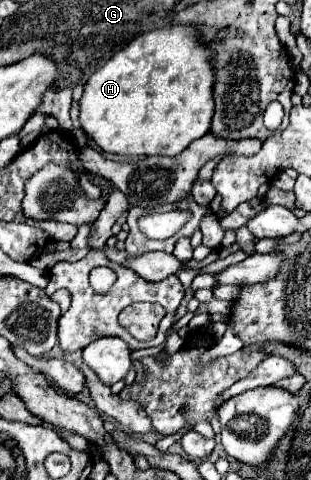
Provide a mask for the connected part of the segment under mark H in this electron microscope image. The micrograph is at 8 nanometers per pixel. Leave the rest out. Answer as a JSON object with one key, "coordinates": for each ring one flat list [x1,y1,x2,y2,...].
{"coordinates":[[169,25,139,35,87,79,85,93,79,101,81,129,107,153,123,157,179,155,191,141,203,137,211,127,215,83,211,53,213,51,201,43,195,25]]}

